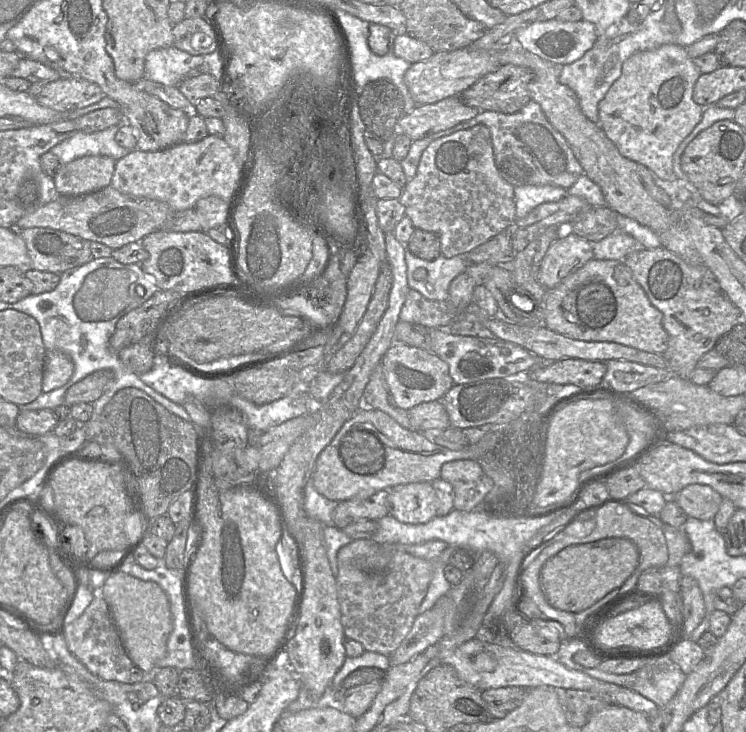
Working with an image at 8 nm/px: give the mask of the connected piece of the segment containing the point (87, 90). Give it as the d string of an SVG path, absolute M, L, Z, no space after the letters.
M61 77L47 83L36 97L39 104L65 115L99 102L105 94L100 87L80 77Z

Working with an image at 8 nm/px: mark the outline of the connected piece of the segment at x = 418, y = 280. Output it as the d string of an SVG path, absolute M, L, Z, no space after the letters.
M405 247L404 255L409 288L418 291L429 300L447 300L452 280L464 273L466 267L473 265L468 261L468 254L452 258L440 255L435 260L427 261L416 257Z

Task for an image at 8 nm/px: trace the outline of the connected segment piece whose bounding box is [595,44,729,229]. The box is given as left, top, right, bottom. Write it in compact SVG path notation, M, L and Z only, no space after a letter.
M665 44L654 50L637 52L623 63L620 77L611 85L605 97L600 101L598 105L599 121L595 124L603 130L624 158L645 166L653 173L657 178L657 184L674 201L675 208L687 210L690 215L706 225L722 229L729 222L729 218L714 216L695 207L691 193L677 178L672 166L674 152L702 119L703 107L692 99L695 82L701 74L682 46Z

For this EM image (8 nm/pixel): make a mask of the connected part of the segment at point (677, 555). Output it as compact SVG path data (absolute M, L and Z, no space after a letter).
M633 503L626 504L632 512L644 517L662 529L667 543L669 565L680 566L682 558L691 551L691 543L682 530L663 523L659 516L649 514L644 508Z

